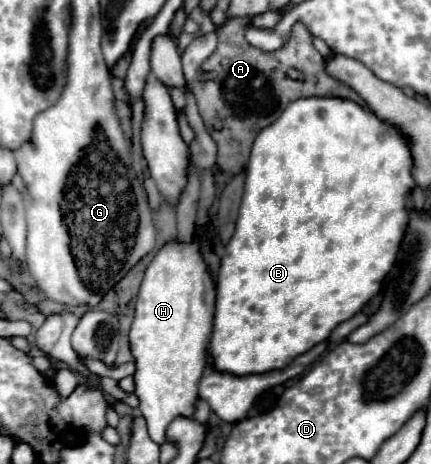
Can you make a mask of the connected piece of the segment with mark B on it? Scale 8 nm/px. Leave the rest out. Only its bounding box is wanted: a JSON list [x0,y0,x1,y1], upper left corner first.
[209,98,415,376]

